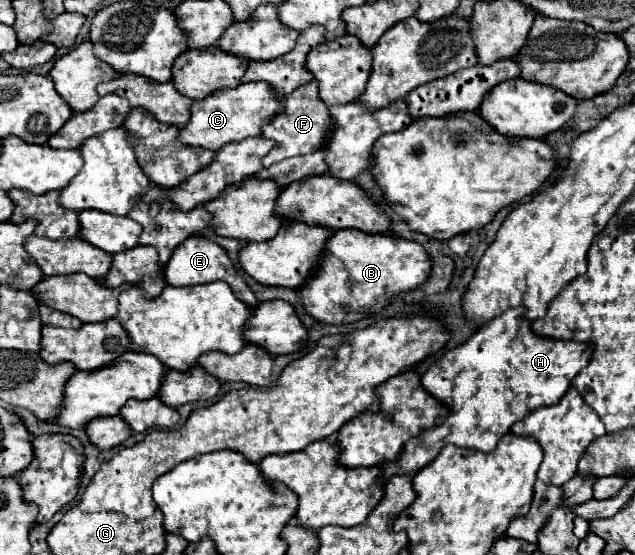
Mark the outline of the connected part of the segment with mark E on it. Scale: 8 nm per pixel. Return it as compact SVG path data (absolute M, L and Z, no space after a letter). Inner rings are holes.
M190 237L188 241L184 241L184 245L178 245L174 249L172 257L164 265L164 281L166 285L172 285L172 287L190 287L190 285L202 285L202 283L212 283L212 281L226 281L242 303L250 305L252 309L258 305L254 293L248 289L240 273L234 269L226 251L214 241L204 239L204 237Z

